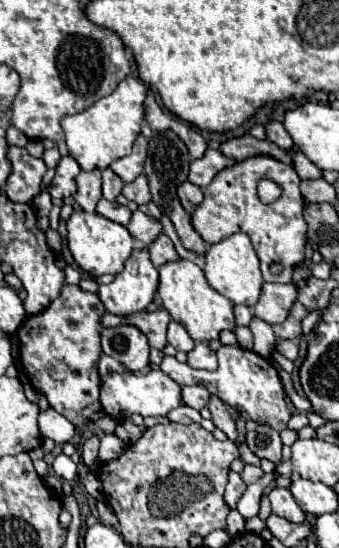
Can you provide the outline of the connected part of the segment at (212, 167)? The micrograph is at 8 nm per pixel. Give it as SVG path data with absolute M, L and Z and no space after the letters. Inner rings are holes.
M208 149L202 159L192 161L188 181L194 183L194 185L198 185L198 187L206 187L206 185L210 185L210 181L216 177L216 173L220 173L222 169L232 167L232 165L236 165L234 159L222 155L222 153L216 151L216 149Z

